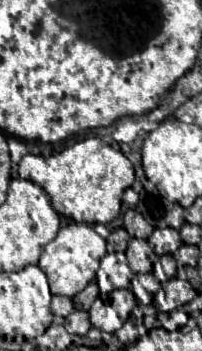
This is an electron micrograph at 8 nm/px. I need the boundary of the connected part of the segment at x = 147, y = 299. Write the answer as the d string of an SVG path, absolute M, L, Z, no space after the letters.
M140 274L136 275L131 281L131 290L136 296L138 303L142 305L152 305L155 307L153 302L155 294L150 294L150 292L147 292L142 287L142 284L140 284L140 280L138 280L138 276L140 276Z

